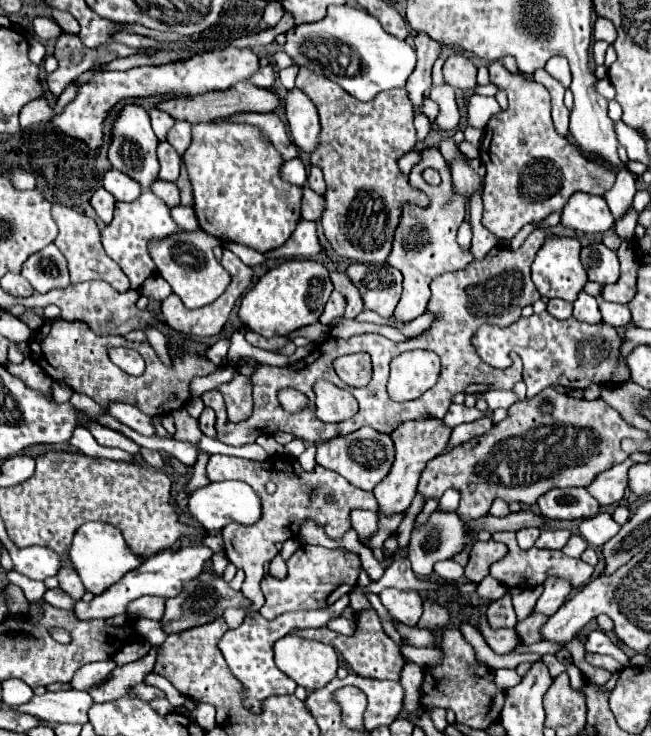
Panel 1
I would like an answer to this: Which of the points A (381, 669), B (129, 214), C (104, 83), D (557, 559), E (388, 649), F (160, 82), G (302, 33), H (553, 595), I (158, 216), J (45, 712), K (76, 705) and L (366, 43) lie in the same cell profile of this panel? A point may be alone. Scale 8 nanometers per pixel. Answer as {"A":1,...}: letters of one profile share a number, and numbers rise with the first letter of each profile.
{"A":1,"B":2,"C":3,"D":4,"E":1,"F":3,"G":5,"H":6,"I":2,"J":7,"K":7,"L":5}

